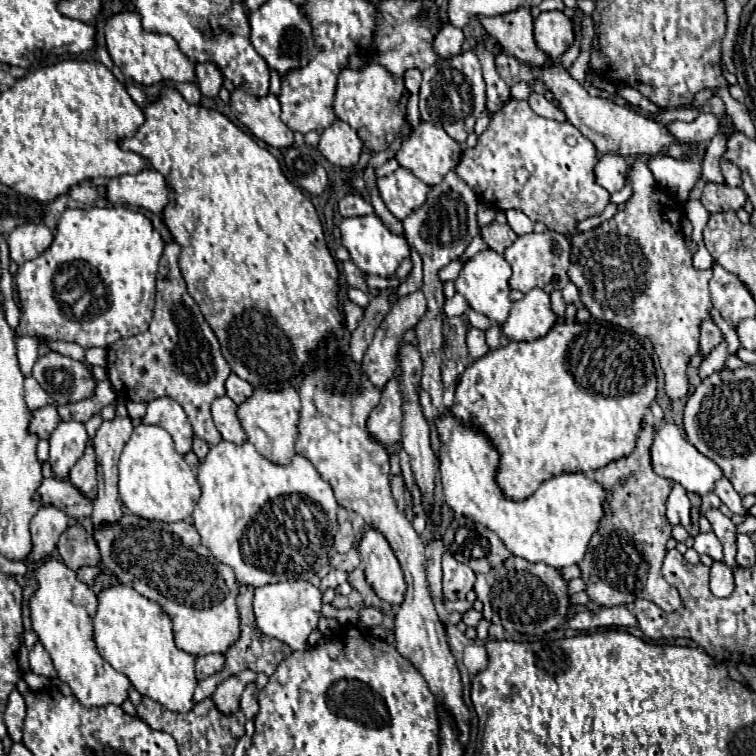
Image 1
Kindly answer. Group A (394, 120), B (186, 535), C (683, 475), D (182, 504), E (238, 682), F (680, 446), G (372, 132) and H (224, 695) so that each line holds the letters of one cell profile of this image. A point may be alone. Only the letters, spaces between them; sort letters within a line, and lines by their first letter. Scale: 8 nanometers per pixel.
A G
B
C F
D
E H

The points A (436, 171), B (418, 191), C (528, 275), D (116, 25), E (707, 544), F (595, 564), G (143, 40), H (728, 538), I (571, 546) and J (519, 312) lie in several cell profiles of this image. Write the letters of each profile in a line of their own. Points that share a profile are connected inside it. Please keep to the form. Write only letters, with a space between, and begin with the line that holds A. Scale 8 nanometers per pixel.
A
B
C
D G
E
F
H
I
J

